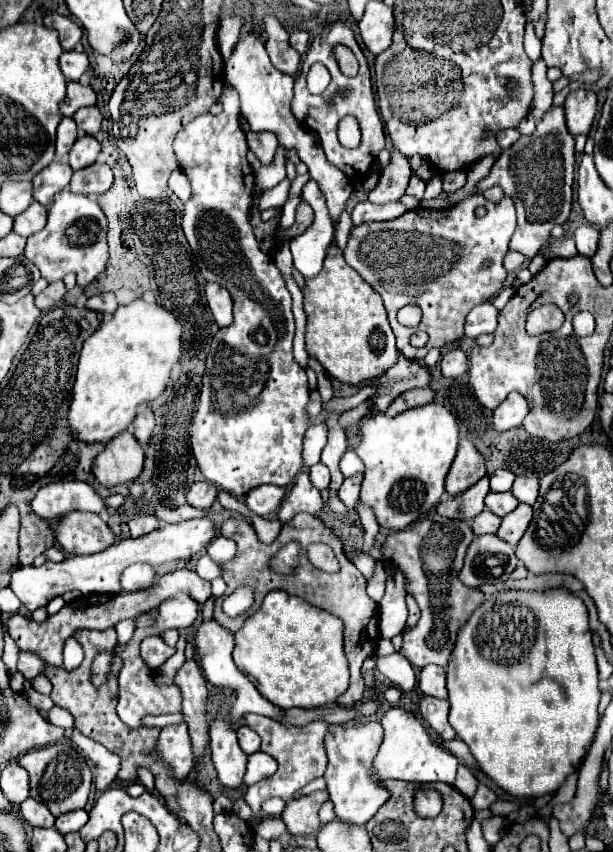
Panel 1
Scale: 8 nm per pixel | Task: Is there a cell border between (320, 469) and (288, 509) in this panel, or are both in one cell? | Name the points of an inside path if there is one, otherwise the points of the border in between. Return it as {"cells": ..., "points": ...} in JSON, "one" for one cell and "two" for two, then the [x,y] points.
{"cells":"two","points":[[306,469],[308,471],[312,484],[320,491]]}

